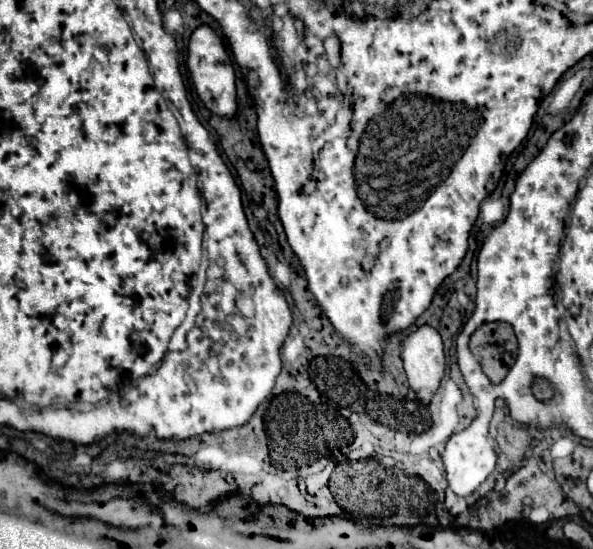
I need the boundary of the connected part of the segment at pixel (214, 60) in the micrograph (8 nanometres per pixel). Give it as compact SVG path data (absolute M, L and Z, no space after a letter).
M199 26L191 40L189 40L189 58L187 66L197 90L197 96L203 100L205 108L221 118L233 118L237 112L237 94L235 94L235 72L231 68L229 54L225 52L225 46L221 38L215 34L209 26Z

